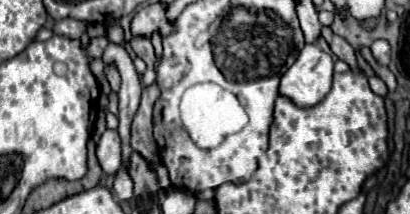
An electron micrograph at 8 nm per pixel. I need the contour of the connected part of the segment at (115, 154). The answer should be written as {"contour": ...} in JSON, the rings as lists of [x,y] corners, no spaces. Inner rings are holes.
{"contour":[[[107,129],[101,135],[101,141],[97,145],[97,157],[103,167],[105,175],[115,175],[121,169],[123,157],[121,157],[121,137],[117,131]]]}

